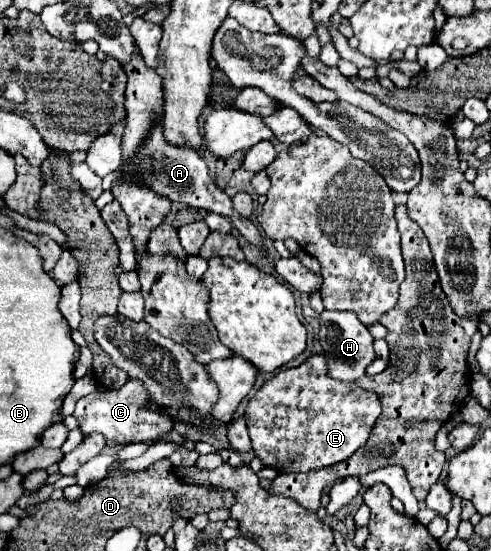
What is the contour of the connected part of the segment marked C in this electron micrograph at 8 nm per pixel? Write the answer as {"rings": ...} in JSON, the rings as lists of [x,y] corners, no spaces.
{"rings":[[[131,380],[121,386],[121,390],[107,390],[107,392],[93,392],[77,402],[73,416],[79,422],[79,430],[95,430],[107,438],[107,444],[135,444],[153,440],[173,428],[169,418],[159,418],[159,414],[151,414],[143,410],[143,402],[147,402],[149,394],[139,380]]]}

